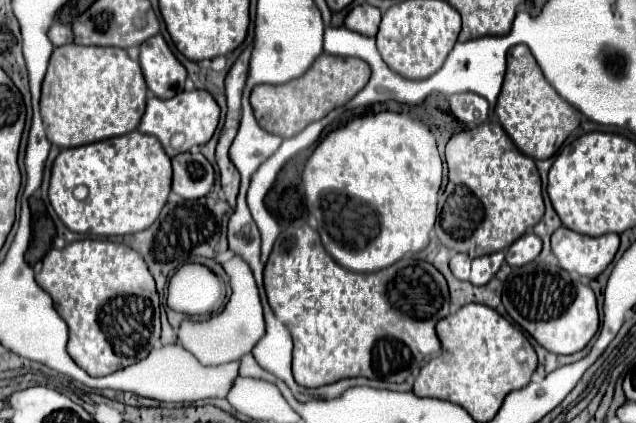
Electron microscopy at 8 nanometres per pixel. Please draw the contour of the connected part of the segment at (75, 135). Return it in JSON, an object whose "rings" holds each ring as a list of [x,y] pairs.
{"rings":[[[70,43],[56,47],[48,63],[40,97],[40,115],[48,141],[58,147],[80,147],[134,131],[146,105],[139,54],[140,45],[122,49]]]}

